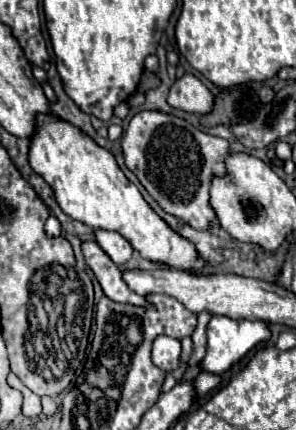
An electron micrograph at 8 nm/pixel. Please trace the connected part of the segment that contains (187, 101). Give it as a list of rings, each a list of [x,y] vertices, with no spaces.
[[[183,75],[177,79],[169,91],[167,103],[179,111],[197,115],[207,115],[213,111],[213,95],[195,75]]]

